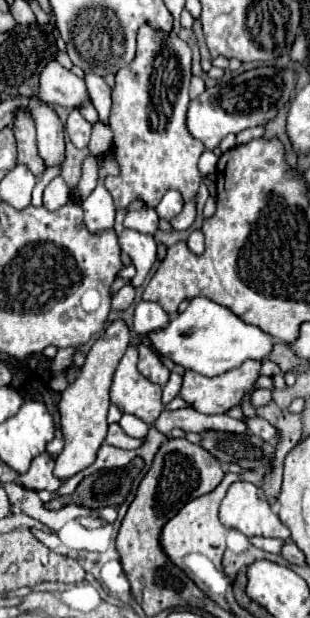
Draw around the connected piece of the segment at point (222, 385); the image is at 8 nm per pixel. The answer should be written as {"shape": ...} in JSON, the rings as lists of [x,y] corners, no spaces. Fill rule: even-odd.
{"shape":[[[249,359],[241,367],[237,367],[233,371],[227,371],[225,375],[219,375],[219,377],[205,377],[205,375],[199,375],[195,371],[187,371],[185,377],[183,377],[181,397],[185,401],[189,401],[191,407],[197,409],[199,413],[205,413],[205,415],[227,413],[227,409],[237,405],[245,397],[245,393],[255,385],[255,381],[259,377],[259,371],[261,371],[261,361],[253,361],[253,359]]]}

